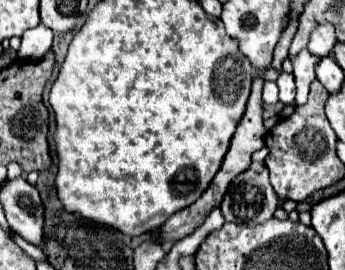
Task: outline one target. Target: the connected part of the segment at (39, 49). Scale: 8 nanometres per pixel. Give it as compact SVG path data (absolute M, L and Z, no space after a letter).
M42 23L25 31L21 37L19 59L37 61L37 57L41 57L41 53L45 53L53 45L53 36L53 32Z

